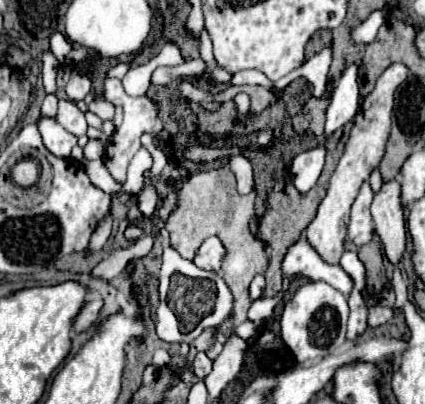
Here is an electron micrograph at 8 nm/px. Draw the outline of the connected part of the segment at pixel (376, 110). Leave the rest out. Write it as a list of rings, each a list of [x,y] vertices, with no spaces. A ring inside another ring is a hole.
[[[393,63],[385,69],[385,73],[377,79],[375,89],[363,99],[359,113],[355,115],[353,127],[349,131],[349,139],[345,143],[345,151],[337,163],[337,169],[331,177],[329,189],[325,199],[317,207],[315,219],[307,225],[305,233],[311,245],[315,245],[317,253],[331,265],[339,263],[339,257],[343,255],[343,241],[347,237],[347,221],[351,203],[355,201],[355,193],[359,191],[359,185],[369,179],[371,169],[375,169],[385,153],[385,143],[391,131],[391,109],[393,109],[393,95],[397,93],[399,85],[409,77],[409,69],[403,63]]]

